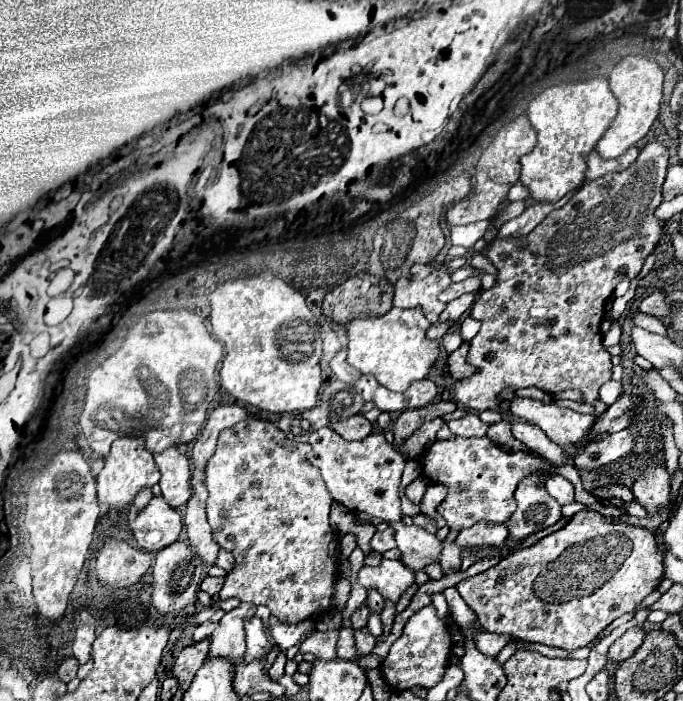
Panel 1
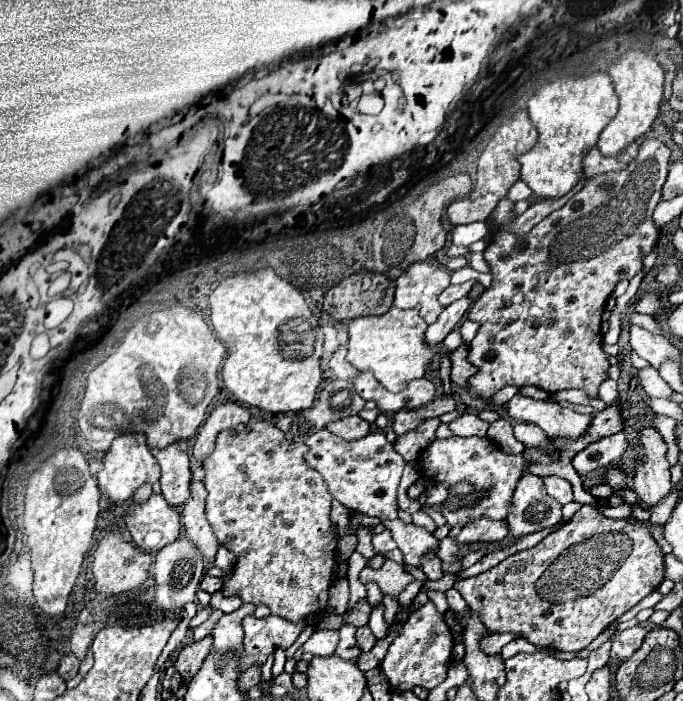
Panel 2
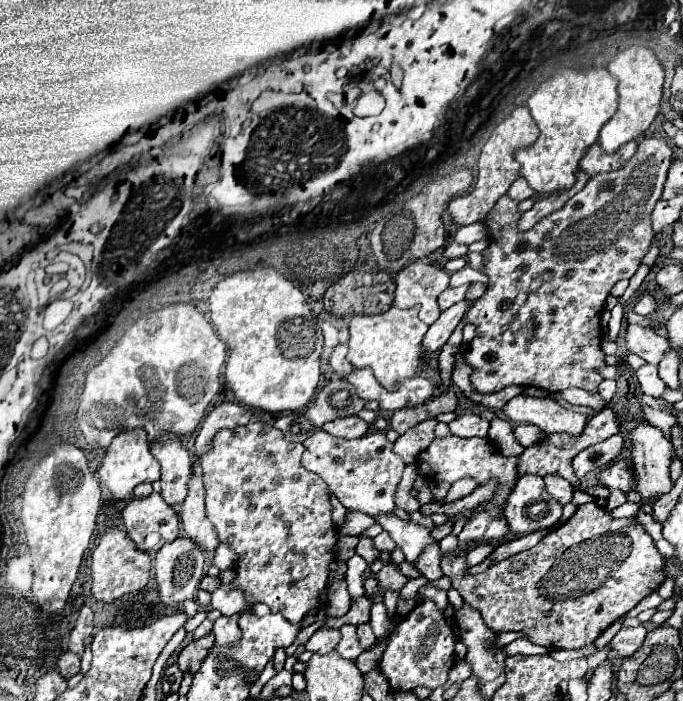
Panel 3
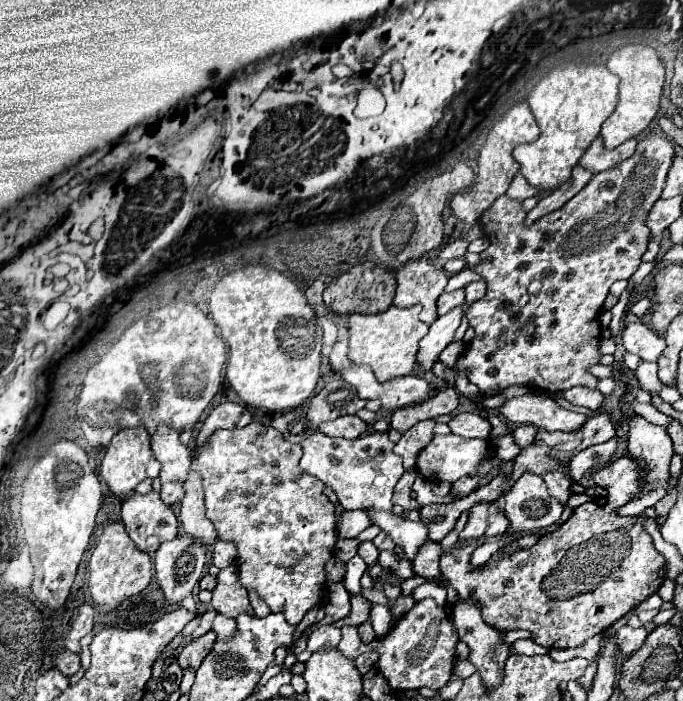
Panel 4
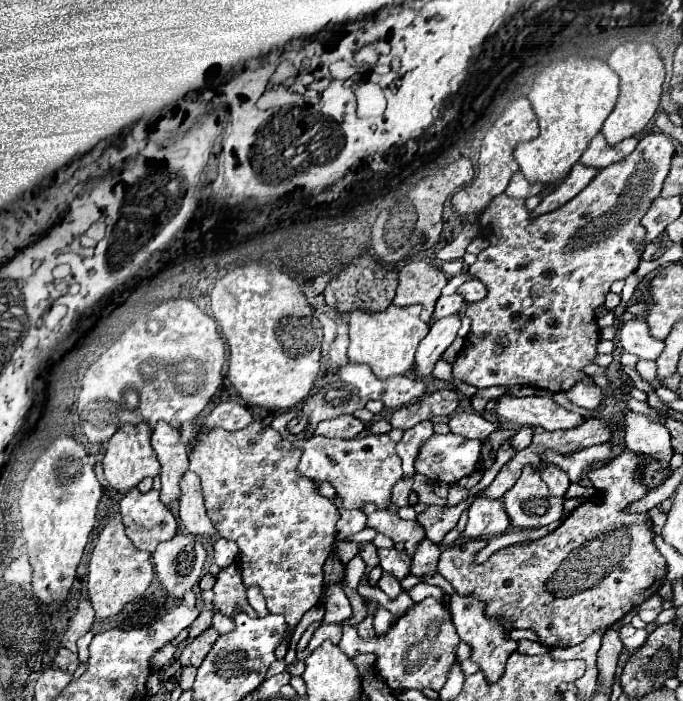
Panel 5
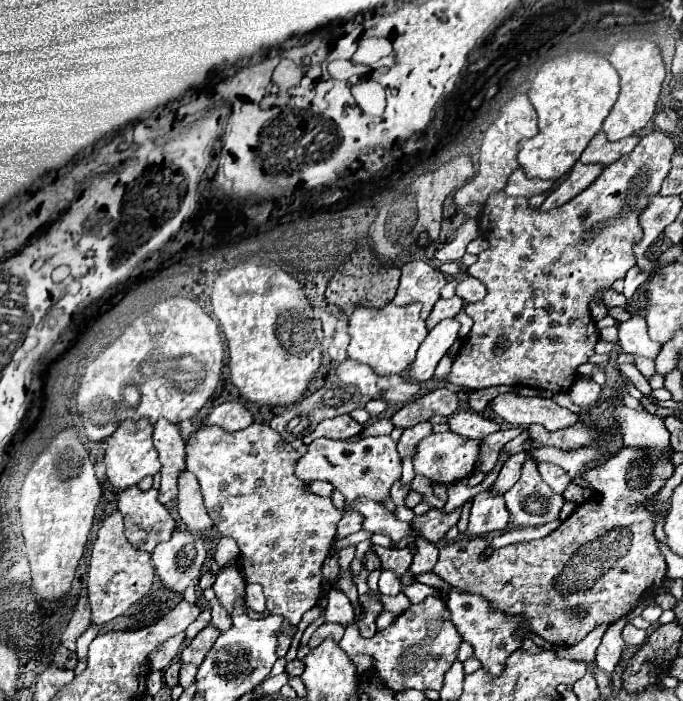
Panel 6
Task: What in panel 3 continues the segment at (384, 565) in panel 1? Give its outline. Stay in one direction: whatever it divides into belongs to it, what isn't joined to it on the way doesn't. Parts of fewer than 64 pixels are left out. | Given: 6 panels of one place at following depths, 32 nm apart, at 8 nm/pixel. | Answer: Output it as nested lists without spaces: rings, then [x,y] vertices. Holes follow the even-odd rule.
[[[388,562],[382,566],[382,570],[378,574],[374,574],[372,570],[364,570],[362,578],[374,578],[378,580],[380,588],[386,592],[386,590],[394,590],[394,592],[400,592],[404,588],[404,584],[410,580],[408,576],[404,576],[398,568],[398,564],[394,562]]]

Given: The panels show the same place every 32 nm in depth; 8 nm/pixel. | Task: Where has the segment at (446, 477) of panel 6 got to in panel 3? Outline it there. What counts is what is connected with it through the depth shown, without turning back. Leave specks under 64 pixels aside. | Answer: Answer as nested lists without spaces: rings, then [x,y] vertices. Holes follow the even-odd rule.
[[[458,436],[434,438],[434,442],[420,454],[418,462],[422,462],[422,476],[436,482],[456,482],[460,478],[474,478],[478,486],[484,486],[496,480],[498,484],[496,496],[486,504],[482,504],[482,510],[488,512],[492,518],[504,514],[504,502],[508,500],[508,494],[512,492],[518,478],[518,458],[502,456],[488,438],[458,438]]]

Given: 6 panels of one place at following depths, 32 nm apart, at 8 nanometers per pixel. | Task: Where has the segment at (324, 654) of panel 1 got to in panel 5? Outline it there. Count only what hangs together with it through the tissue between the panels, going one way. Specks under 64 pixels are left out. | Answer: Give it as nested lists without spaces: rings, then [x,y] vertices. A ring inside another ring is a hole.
[[[322,624],[320,628],[316,628],[316,632],[312,634],[312,640],[308,644],[308,650],[314,650],[316,646],[320,646],[324,640],[330,640],[332,644],[338,644],[342,638],[342,628],[338,624]]]

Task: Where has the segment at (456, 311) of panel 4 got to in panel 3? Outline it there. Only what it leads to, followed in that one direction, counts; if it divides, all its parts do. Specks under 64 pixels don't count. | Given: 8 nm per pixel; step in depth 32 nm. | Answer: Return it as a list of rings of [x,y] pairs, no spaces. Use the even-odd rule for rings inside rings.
[[[460,300],[454,306],[450,306],[448,310],[444,310],[440,314],[440,318],[428,328],[426,336],[424,336],[424,348],[430,354],[436,354],[448,340],[448,336],[454,332],[454,328],[458,326],[458,322],[464,318],[468,310],[468,300]]]

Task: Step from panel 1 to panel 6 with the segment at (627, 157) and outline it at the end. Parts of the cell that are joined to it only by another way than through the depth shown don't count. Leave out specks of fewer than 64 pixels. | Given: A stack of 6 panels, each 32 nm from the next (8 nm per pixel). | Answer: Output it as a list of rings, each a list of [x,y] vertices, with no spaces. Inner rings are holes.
[[[598,132],[592,138],[592,142],[588,144],[588,148],[582,152],[580,162],[608,166],[614,160],[622,158],[622,154],[630,154],[636,144],[638,144],[638,136],[628,136],[628,138],[618,140],[618,142],[608,142],[604,132]]]

